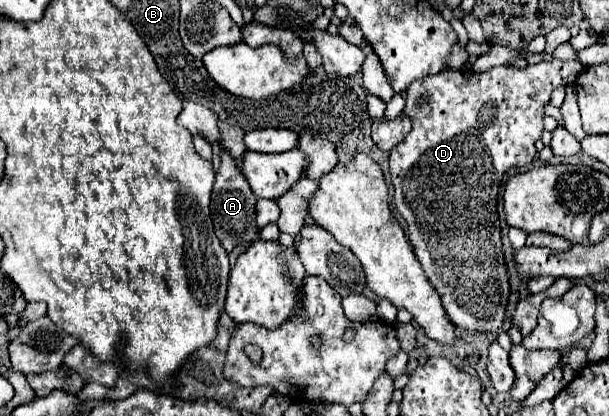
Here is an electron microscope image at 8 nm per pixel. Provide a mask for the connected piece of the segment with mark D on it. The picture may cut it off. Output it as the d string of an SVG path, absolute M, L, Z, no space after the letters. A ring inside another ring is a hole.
M554 59L552 63L542 61L526 69L492 67L480 75L476 71L444 71L418 79L406 89L404 113L412 121L412 131L390 153L394 205L408 223L408 239L414 255L442 297L444 309L456 327L470 333L492 333L500 331L506 321L510 281L502 253L498 189L508 169L526 167L534 161L534 143L542 135L544 105L550 101L550 93L560 83L574 81L582 69L578 61ZM422 95L430 101L420 105L418 97Z

